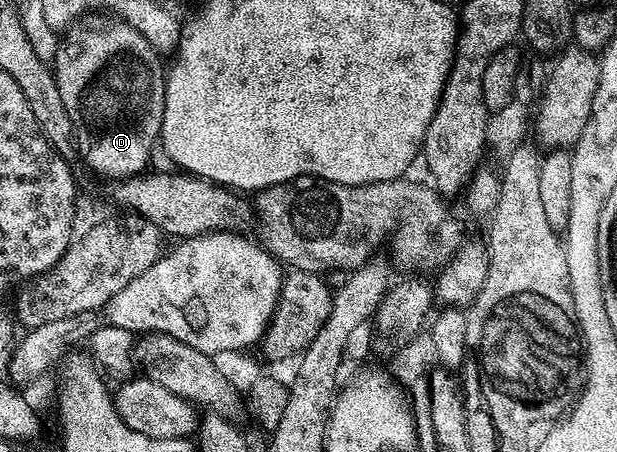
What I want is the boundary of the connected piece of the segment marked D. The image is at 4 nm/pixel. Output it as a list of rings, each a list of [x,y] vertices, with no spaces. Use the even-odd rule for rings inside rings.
[[[113,21],[117,23],[93,23],[90,27],[73,25],[68,28],[69,36],[60,40],[55,60],[55,74],[59,85],[59,97],[63,97],[63,105],[67,109],[67,117],[73,123],[75,132],[75,151],[81,159],[97,175],[102,175],[108,181],[118,179],[130,179],[132,175],[140,175],[150,166],[150,155],[161,133],[161,122],[163,121],[163,105],[165,104],[165,76],[163,63],[159,60],[159,53],[152,45],[142,37],[141,32],[136,31],[130,23],[124,21]]]

